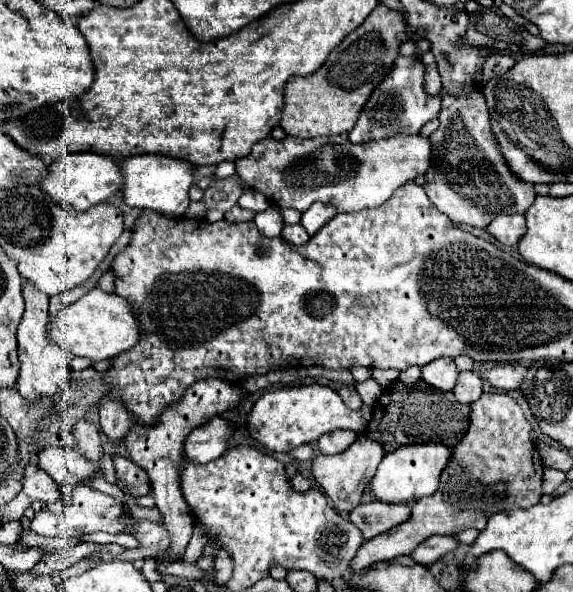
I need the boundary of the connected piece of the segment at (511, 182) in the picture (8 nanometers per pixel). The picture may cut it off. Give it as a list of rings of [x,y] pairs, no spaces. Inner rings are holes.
[[[473,89],[473,97],[449,97],[447,93],[443,95],[443,105],[441,105],[441,115],[439,115],[439,129],[431,135],[433,145],[451,145],[451,183],[441,175],[437,167],[431,167],[425,173],[425,193],[431,199],[431,203],[445,213],[455,225],[473,225],[473,227],[487,227],[489,221],[497,213],[525,213],[533,201],[535,201],[535,185],[533,183],[523,183],[519,177],[515,177],[509,167],[505,157],[501,155],[493,133],[491,133],[491,119],[489,119],[489,109],[485,105],[485,97],[481,91]]]

